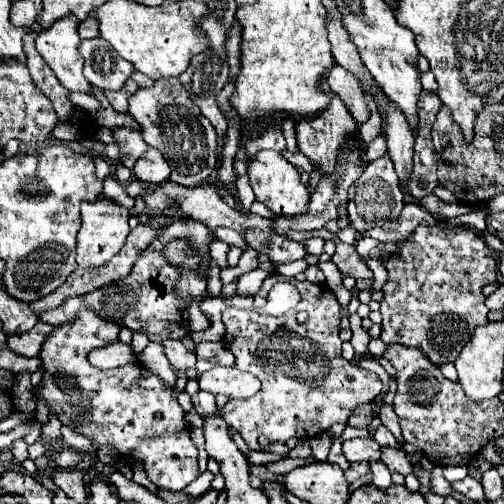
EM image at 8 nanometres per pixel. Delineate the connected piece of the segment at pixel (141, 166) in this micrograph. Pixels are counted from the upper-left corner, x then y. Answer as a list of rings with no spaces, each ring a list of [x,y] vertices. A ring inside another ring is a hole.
[[[149,149],[145,155],[139,157],[139,161],[133,167],[133,173],[137,179],[149,181],[149,183],[163,183],[169,179],[171,167],[157,149]]]

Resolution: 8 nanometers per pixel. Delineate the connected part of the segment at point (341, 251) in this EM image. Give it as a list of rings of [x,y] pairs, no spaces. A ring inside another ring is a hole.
[[[335,241],[337,243],[337,251],[333,255],[333,263],[339,267],[341,273],[351,275],[355,279],[369,279],[373,277],[373,271],[367,267],[365,259],[357,253],[355,245],[347,245],[343,241]]]

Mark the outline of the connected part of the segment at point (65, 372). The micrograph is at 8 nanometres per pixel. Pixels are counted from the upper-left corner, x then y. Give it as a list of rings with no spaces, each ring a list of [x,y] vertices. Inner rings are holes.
[[[85,305],[79,309],[75,321],[57,325],[39,351],[43,379],[37,387],[37,397],[47,403],[61,425],[75,429],[95,445],[113,445],[121,459],[139,461],[149,481],[159,489],[181,491],[201,471],[197,465],[197,447],[189,437],[189,425],[177,401],[175,387],[167,387],[161,377],[141,363],[97,371],[87,359],[89,351],[115,343],[119,331],[121,327],[93,315]],[[155,411],[161,411],[163,417],[157,419]]]

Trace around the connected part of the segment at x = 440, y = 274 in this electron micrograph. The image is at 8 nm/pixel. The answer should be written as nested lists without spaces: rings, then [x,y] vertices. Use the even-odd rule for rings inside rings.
[[[417,227],[413,231],[413,235],[399,245],[399,253],[393,255],[389,261],[383,263],[389,271],[389,279],[383,287],[383,299],[381,299],[381,315],[383,315],[383,323],[381,323],[381,339],[385,343],[403,343],[403,345],[411,345],[411,347],[421,347],[425,351],[425,355],[429,359],[433,359],[435,365],[443,363],[443,361],[455,361],[455,357],[459,355],[461,347],[465,347],[465,343],[473,337],[473,331],[477,325],[485,325],[487,323],[487,313],[489,309],[485,307],[485,295],[483,295],[483,285],[497,281],[497,257],[495,253],[489,251],[489,247],[485,245],[485,241],[481,239],[481,235],[475,229],[467,229],[467,227]]]

